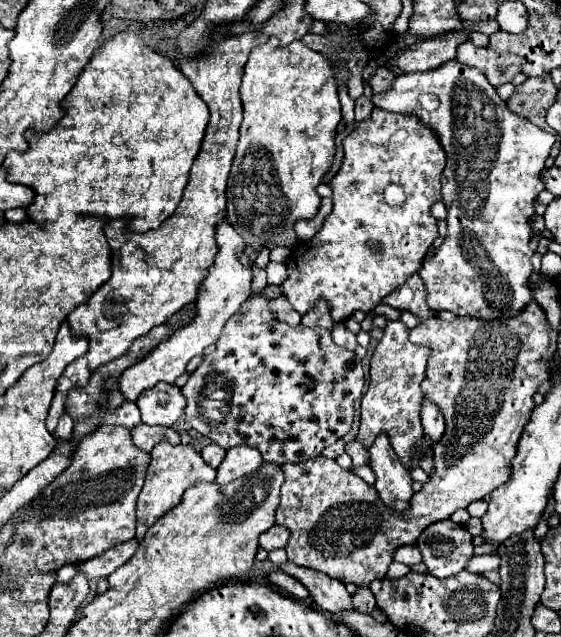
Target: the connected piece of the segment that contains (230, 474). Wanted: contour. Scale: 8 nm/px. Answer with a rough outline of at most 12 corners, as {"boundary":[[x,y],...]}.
{"boundary":[[256,449],[226,451],[216,483],[224,485],[262,465]]}

